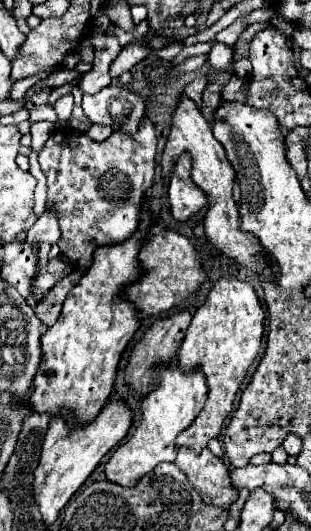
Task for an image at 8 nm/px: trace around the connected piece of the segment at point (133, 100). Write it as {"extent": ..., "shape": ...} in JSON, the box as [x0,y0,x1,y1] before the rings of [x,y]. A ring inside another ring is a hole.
{"extent":[83,85,145,135],"shape":[[[109,85],[97,95],[83,95],[83,111],[93,125],[109,125],[125,135],[133,135],[145,119],[143,99],[119,85]]]}

